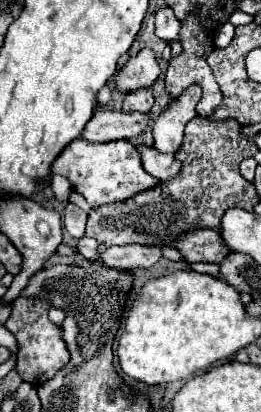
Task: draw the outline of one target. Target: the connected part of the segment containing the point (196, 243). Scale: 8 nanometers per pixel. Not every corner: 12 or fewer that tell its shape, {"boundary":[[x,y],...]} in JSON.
{"boundary":[[194,229],[176,241],[188,263],[222,263],[220,231]]}

